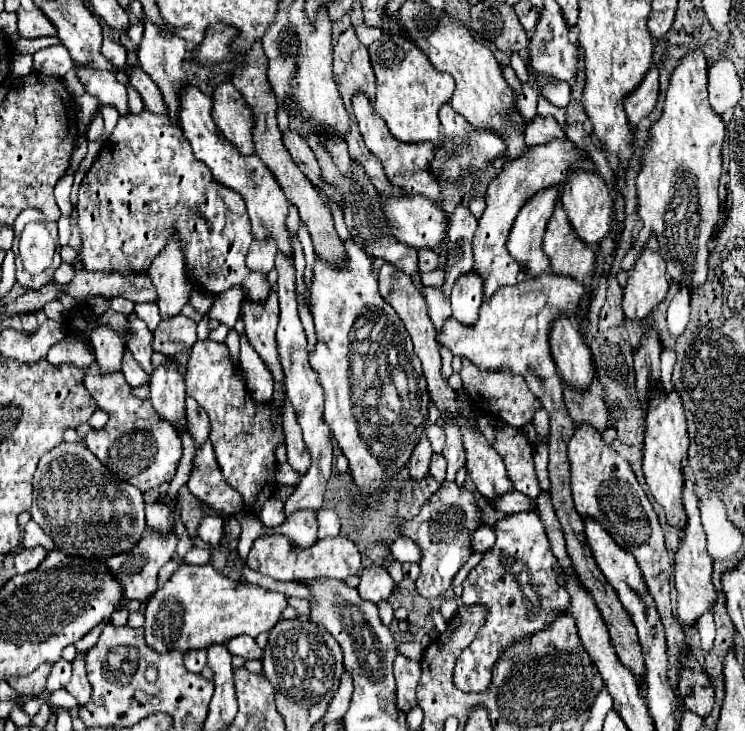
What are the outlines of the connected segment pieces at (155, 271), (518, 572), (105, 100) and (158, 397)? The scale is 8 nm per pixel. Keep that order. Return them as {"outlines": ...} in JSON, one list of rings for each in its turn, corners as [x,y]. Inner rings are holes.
{"outlines":[[[[172,238],[172,242],[168,242],[162,254],[154,258],[148,276],[152,278],[152,286],[156,288],[158,294],[156,304],[160,308],[162,320],[180,314],[194,286],[186,278],[184,254],[180,250],[178,238]]],[[[534,512],[510,514],[510,516],[504,516],[504,518],[498,518],[498,520],[496,520],[494,532],[496,532],[496,544],[492,546],[492,550],[488,550],[488,552],[482,556],[480,564],[470,572],[470,578],[466,578],[464,584],[462,584],[462,586],[464,586],[464,592],[462,592],[462,606],[468,608],[468,606],[480,604],[480,606],[484,606],[484,608],[488,610],[486,620],[484,620],[484,624],[480,626],[480,630],[478,630],[478,634],[476,634],[476,640],[460,654],[460,658],[458,658],[456,666],[454,666],[454,684],[456,684],[462,692],[484,692],[484,690],[488,688],[488,684],[490,684],[492,668],[494,668],[496,660],[500,658],[500,654],[502,654],[508,646],[512,646],[512,644],[516,644],[516,642],[520,642],[520,640],[524,640],[524,638],[528,638],[528,636],[532,636],[532,634],[536,634],[536,632],[540,632],[540,630],[542,630],[546,624],[550,624],[558,614],[570,610],[570,594],[568,594],[568,590],[566,590],[566,586],[564,586],[564,574],[562,574],[562,568],[560,568],[558,560],[556,560],[554,554],[552,554],[552,548],[550,548],[550,542],[548,542],[548,536],[546,536],[546,530],[544,530],[544,524],[540,522],[540,518],[538,518]]],[[[74,64],[74,70],[80,78],[80,82],[86,86],[86,92],[96,96],[100,104],[112,104],[116,110],[124,116],[128,114],[128,104],[126,104],[126,86],[120,84],[110,70],[92,70],[88,66]]],[[[162,364],[150,376],[150,402],[154,410],[170,422],[176,430],[186,430],[184,410],[186,386],[184,378],[176,370],[176,364]]]]}

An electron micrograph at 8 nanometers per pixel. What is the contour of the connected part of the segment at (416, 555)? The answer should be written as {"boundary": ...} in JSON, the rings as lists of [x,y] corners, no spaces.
{"boundary":[[[400,536],[394,544],[392,544],[392,556],[401,563],[419,563],[420,562],[420,546],[416,546],[414,542],[410,542],[408,538]]]}

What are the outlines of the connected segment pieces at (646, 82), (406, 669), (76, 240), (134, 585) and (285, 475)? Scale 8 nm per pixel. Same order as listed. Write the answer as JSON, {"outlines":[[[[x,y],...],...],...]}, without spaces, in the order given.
{"outlines":[[[[656,66],[650,68],[650,72],[646,74],[646,78],[642,80],[642,84],[626,98],[624,102],[624,108],[626,108],[626,114],[632,122],[632,126],[636,126],[642,118],[646,118],[656,102],[658,102],[658,94],[660,94],[660,80],[658,80],[658,70]]],[[[398,654],[394,660],[394,678],[396,702],[400,710],[406,714],[410,708],[416,706],[416,684],[420,680],[420,664]]],[[[72,206],[70,224],[71,236],[68,242],[68,246],[70,246],[70,248],[74,248],[74,250],[80,250],[82,242],[80,242],[80,229],[78,227],[78,211],[75,206]]],[[[146,528],[144,534],[142,534],[140,544],[136,544],[134,550],[124,552],[124,554],[118,554],[118,556],[112,556],[110,560],[106,560],[108,570],[112,570],[112,574],[116,574],[118,582],[122,584],[124,598],[128,598],[128,600],[140,600],[142,604],[146,604],[150,600],[150,596],[156,592],[158,572],[172,558],[172,554],[176,550],[176,544],[178,544],[176,534],[162,536],[162,534]]],[[[288,463],[281,464],[275,473],[276,482],[280,485],[296,486],[300,480],[300,474],[295,472]]]]}

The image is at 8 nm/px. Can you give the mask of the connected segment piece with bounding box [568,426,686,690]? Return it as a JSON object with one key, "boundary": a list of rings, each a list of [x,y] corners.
{"boundary":[[[578,426],[572,440],[568,442],[568,458],[570,458],[570,486],[574,494],[574,504],[580,516],[588,516],[604,526],[604,530],[618,542],[624,550],[634,554],[642,576],[646,580],[648,592],[656,602],[658,614],[666,628],[668,640],[668,658],[670,658],[670,684],[674,690],[678,688],[678,654],[686,650],[686,636],[680,622],[672,614],[670,604],[670,574],[672,562],[668,558],[664,546],[664,534],[658,522],[658,516],[646,498],[644,490],[640,488],[630,464],[618,456],[618,452],[608,446],[602,436],[592,430],[592,426]]]}

